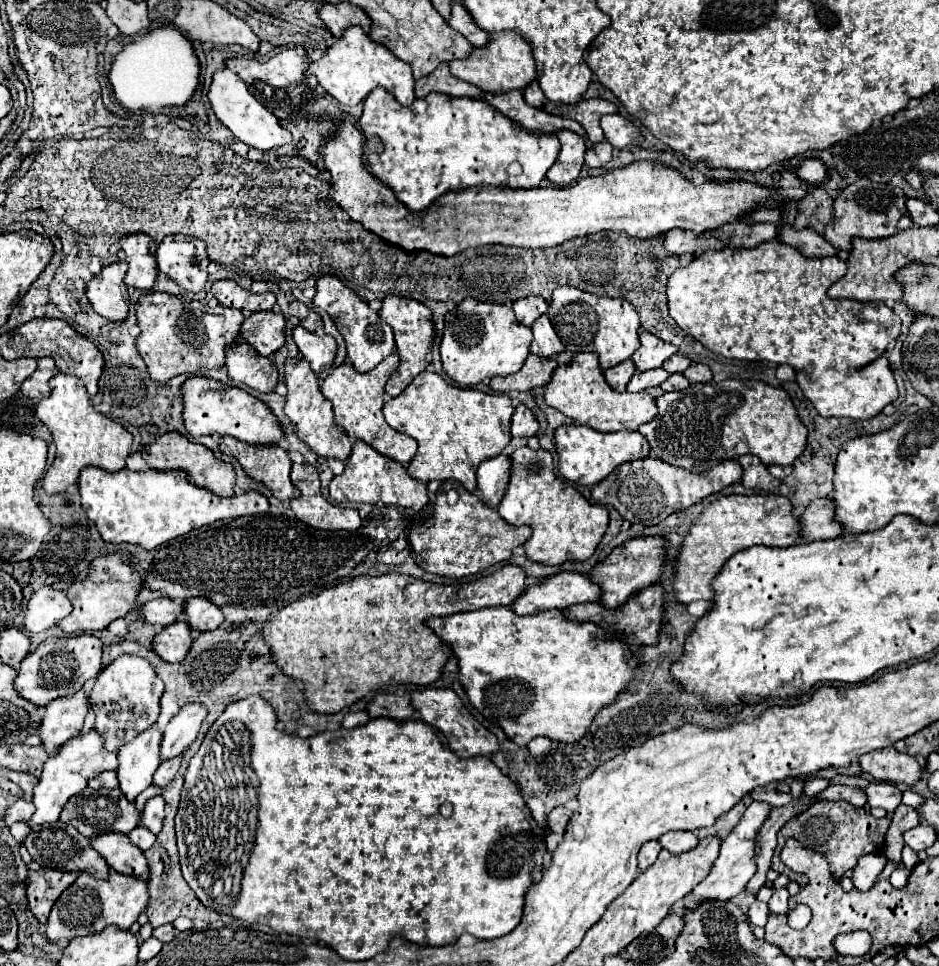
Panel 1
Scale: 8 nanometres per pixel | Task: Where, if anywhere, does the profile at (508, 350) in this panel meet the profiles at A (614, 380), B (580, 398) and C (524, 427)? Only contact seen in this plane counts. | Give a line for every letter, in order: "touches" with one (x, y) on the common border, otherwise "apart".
A: apart
B: apart
C: apart

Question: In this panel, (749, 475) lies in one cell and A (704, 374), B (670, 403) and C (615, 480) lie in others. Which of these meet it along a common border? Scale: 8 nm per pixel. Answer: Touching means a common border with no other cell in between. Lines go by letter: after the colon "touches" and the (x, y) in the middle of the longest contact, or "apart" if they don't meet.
A: apart
B: touches (754, 455)
C: touches (741, 468)

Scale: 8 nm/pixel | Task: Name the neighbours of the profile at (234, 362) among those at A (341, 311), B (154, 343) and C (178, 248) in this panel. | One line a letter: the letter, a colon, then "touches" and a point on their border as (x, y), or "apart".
A: apart
B: touches (225, 349)
C: apart

